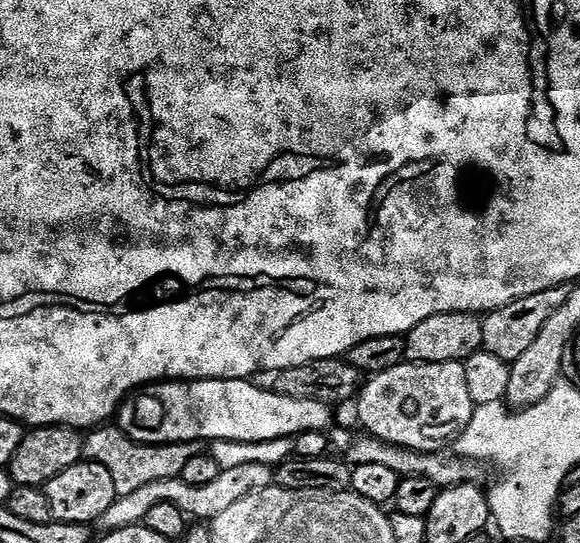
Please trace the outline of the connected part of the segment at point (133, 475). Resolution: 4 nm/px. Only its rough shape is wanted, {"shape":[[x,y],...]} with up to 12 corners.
{"shape":[[115,424],[85,436],[84,459],[118,496],[178,479],[202,441],[135,443]]}

